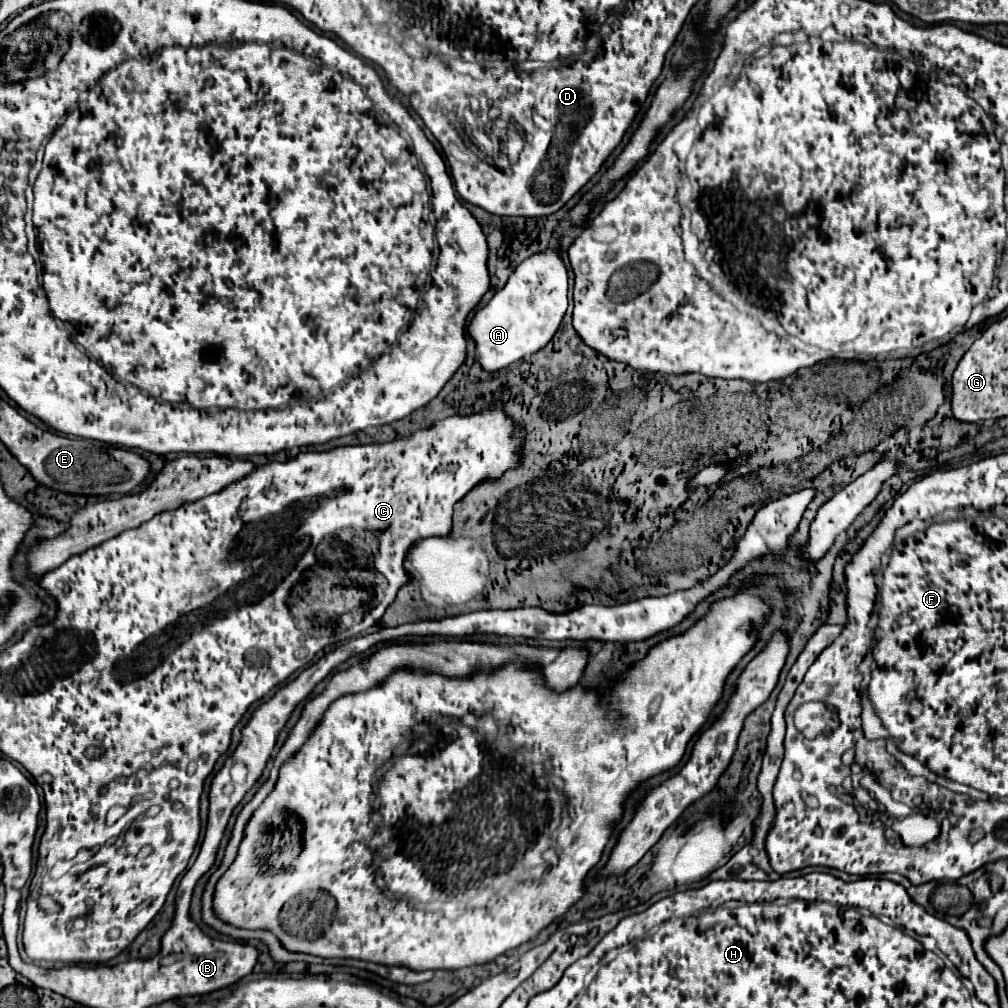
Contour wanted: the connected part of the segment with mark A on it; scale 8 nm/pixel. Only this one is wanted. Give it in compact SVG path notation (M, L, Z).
M555 247L537 253L517 265L507 285L493 295L487 307L477 311L469 333L477 345L477 361L485 371L497 371L527 355L537 353L555 335L567 311L567 269Z

